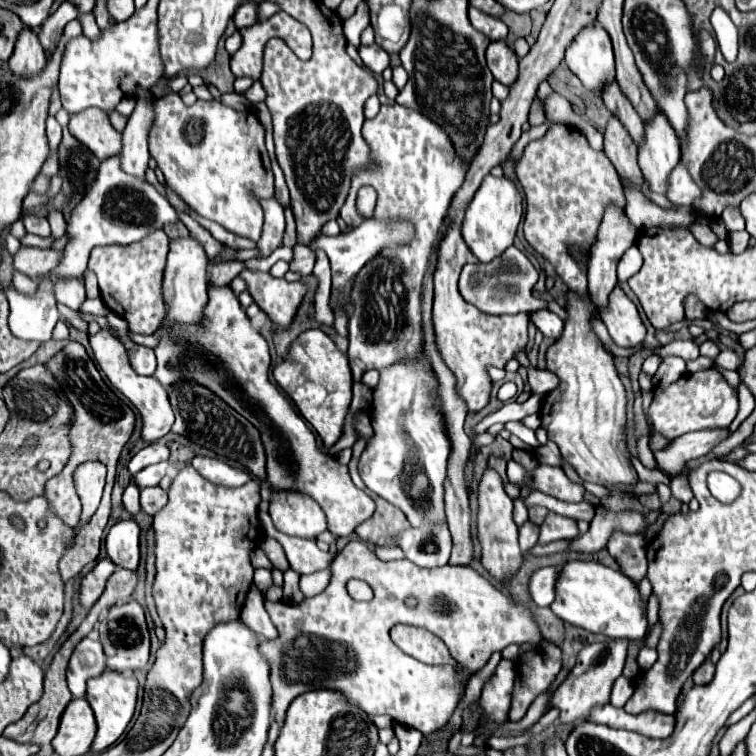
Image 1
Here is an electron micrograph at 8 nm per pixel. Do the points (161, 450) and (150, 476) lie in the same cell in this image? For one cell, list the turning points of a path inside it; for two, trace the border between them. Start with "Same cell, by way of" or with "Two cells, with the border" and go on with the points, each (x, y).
Two cells, with the border (132, 476), (135, 475), (135, 473), (142, 471), (145, 467), (154, 465), (155, 463), (168, 462)

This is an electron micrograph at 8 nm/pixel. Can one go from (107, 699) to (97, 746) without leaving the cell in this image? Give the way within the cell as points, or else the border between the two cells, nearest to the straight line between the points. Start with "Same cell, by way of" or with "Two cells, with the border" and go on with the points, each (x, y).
Same cell, by way of (98, 745)

